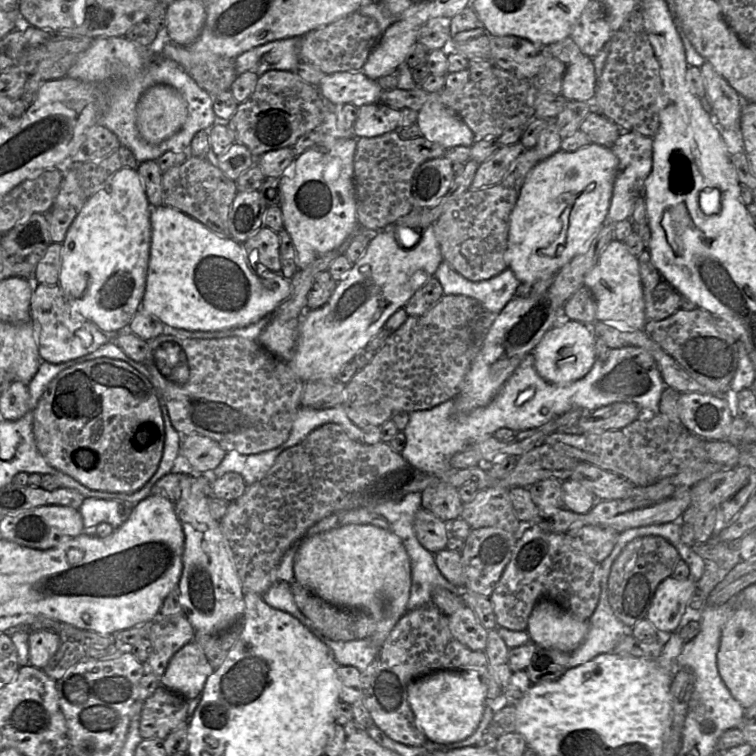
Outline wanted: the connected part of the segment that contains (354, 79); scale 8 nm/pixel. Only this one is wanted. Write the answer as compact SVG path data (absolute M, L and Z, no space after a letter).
M362 70L326 74L318 90L324 100L329 103L353 104L356 107L378 103L383 92L378 82L369 79Z

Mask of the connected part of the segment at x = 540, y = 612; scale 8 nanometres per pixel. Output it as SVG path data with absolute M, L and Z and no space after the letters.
M541 599L531 612L526 631L538 648L572 653L584 641L588 629L588 621L576 618L550 599Z

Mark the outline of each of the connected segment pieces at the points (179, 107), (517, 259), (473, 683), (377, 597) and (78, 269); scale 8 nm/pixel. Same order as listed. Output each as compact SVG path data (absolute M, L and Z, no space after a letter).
M156 84L141 95L136 108L136 124L145 141L160 144L182 128L187 114L187 103L174 87Z
M591 143L574 152L560 149L549 158L539 161L532 168L510 215L505 252L505 262L508 268L521 283L555 275L574 257L588 250L606 223L618 164L618 158L610 147Z
M438 671L410 682L409 703L416 723L427 739L452 744L471 736L478 728L486 707L486 693L480 676L473 671Z
M347 524L303 540L294 556L294 582L297 582L322 600L351 610L370 614L377 628L369 637L381 647L400 618L407 612L411 587L411 564L400 538L393 532L371 524Z
M136 168L121 169L114 173L114 175L107 182L105 182L104 185L102 185L90 198L88 198L84 206L78 211L77 216L70 225L66 233L66 237L62 242L58 286L62 289L64 295L69 298L69 304L73 311L76 311L82 315L85 319L93 323L103 332L118 332L119 330L126 330L133 317L141 307L141 302L146 287L146 277L150 258L151 208L152 207L148 202L143 183Z

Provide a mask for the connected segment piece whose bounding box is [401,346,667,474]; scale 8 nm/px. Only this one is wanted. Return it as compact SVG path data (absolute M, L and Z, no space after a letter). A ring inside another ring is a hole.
M639 347L610 349L607 360L596 359L583 378L568 384L553 384L543 380L535 370L535 358L531 352L486 406L460 413L455 400L451 399L431 409L409 412L409 422L403 430L406 443L401 455L423 472L443 473L451 469L450 460L455 454L493 436L500 428L515 432L529 430L541 427L573 409L591 412L617 402L634 403L641 408L643 415L655 415L666 387L654 358ZM528 388L534 389L534 395L522 405L516 405L518 395Z

